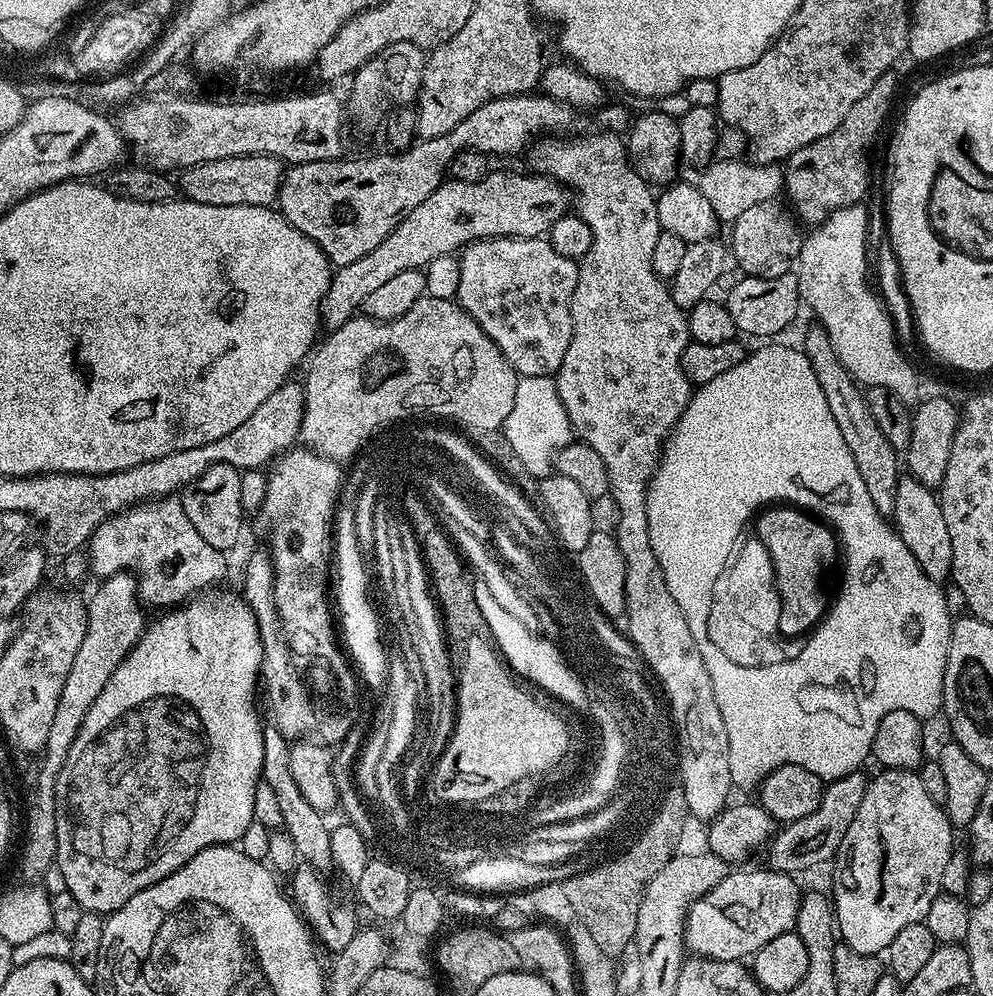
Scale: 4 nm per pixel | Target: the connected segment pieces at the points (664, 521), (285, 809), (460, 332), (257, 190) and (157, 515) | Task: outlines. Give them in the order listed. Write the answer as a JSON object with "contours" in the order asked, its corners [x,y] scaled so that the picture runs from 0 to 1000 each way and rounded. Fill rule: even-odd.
{"contours":[[[[773,343],[770,349],[765,349],[762,353],[754,352],[747,363],[743,363],[743,367],[738,367],[737,370],[731,371],[731,376],[723,376],[723,380],[715,380],[715,384],[704,387],[698,393],[697,403],[691,408],[691,412],[687,416],[687,420],[678,430],[676,438],[669,443],[669,452],[665,456],[665,465],[661,467],[661,474],[657,477],[653,484],[653,503],[651,504],[651,514],[653,516],[653,535],[655,536],[655,548],[659,552],[659,560],[663,560],[663,568],[667,572],[667,576],[671,580],[671,588],[675,592],[675,596],[679,600],[679,604],[683,604],[683,608],[687,612],[687,616],[693,626],[695,637],[699,637],[699,645],[703,649],[703,653],[707,657],[707,665],[711,669],[711,673],[715,677],[715,685],[719,693],[719,701],[723,705],[723,713],[727,713],[727,725],[731,729],[731,737],[733,738],[733,764],[735,765],[735,773],[737,774],[738,788],[743,792],[757,791],[760,792],[765,784],[777,775],[780,771],[785,771],[789,767],[799,767],[800,769],[812,769],[812,773],[816,773],[820,778],[826,780],[827,783],[833,785],[835,783],[843,783],[849,779],[855,779],[856,776],[863,774],[867,770],[866,766],[871,762],[875,762],[878,745],[880,743],[880,733],[884,733],[884,725],[896,717],[896,713],[916,713],[916,717],[927,721],[939,719],[942,715],[948,714],[951,705],[951,657],[957,637],[959,636],[960,619],[955,619],[951,615],[951,598],[947,595],[948,587],[940,582],[933,580],[933,576],[928,576],[928,568],[924,568],[924,564],[920,564],[920,556],[916,556],[916,552],[912,552],[912,544],[908,544],[908,540],[902,534],[901,529],[897,525],[892,524],[891,519],[883,514],[882,509],[876,504],[876,498],[872,496],[872,487],[868,484],[868,476],[864,476],[864,468],[860,468],[860,456],[856,456],[856,452],[852,449],[852,444],[848,440],[848,435],[845,434],[844,428],[840,425],[840,416],[836,416],[836,408],[832,408],[832,396],[828,396],[828,388],[824,388],[824,380],[820,376],[820,367],[816,367],[816,363],[810,357],[809,352],[805,348],[793,349],[790,345],[781,345],[785,343]],[[778,504],[793,504],[795,507],[801,508],[807,512],[813,512],[815,515],[821,516],[827,523],[833,524],[840,531],[841,537],[844,539],[845,549],[848,551],[848,562],[850,558],[850,583],[846,586],[846,595],[842,598],[842,603],[837,603],[836,609],[833,611],[832,617],[826,623],[824,630],[809,644],[810,654],[809,660],[802,662],[802,667],[794,667],[791,662],[787,662],[785,675],[749,675],[746,671],[740,672],[736,669],[731,669],[731,663],[724,656],[722,650],[711,637],[711,624],[707,620],[711,617],[713,611],[713,589],[715,589],[715,580],[720,580],[722,575],[728,574],[734,562],[736,562],[738,554],[743,549],[743,543],[747,536],[745,533],[749,529],[754,529],[755,520],[760,519],[766,513],[767,508],[776,507]]],[[[268,733],[265,737],[265,773],[264,782],[270,785],[279,800],[285,821],[285,832],[296,845],[299,858],[305,866],[313,867],[321,874],[335,870],[334,839],[331,827],[329,828],[327,818],[313,809],[306,801],[300,787],[296,785],[292,775],[293,748],[282,735]]],[[[428,296],[414,311],[407,313],[404,317],[400,317],[398,321],[390,323],[377,323],[376,318],[370,315],[360,315],[353,321],[349,321],[342,329],[333,330],[329,334],[330,338],[313,354],[310,369],[310,382],[305,383],[306,388],[306,419],[304,420],[304,428],[302,429],[302,439],[305,449],[312,450],[319,454],[322,458],[327,458],[339,464],[347,464],[382,430],[387,430],[390,426],[395,426],[398,422],[403,422],[406,418],[415,418],[418,414],[432,414],[435,418],[456,418],[463,426],[468,426],[471,430],[476,430],[479,434],[495,434],[507,431],[510,420],[514,416],[514,412],[518,412],[518,400],[520,399],[521,376],[514,367],[514,363],[506,355],[506,351],[502,351],[502,347],[490,335],[485,331],[485,327],[481,327],[481,323],[477,323],[477,319],[471,316],[458,300],[446,301],[443,297]]],[[[241,157],[240,159],[220,159],[216,163],[203,163],[202,165],[197,165],[193,169],[184,170],[183,176],[185,178],[180,178],[179,185],[183,190],[184,196],[190,201],[195,203],[203,203],[207,207],[270,207],[275,204],[282,196],[282,185],[286,182],[286,175],[288,169],[283,162],[279,161],[277,157]]],[[[176,497],[166,498],[156,504],[136,507],[120,518],[113,518],[93,533],[87,547],[87,566],[97,580],[108,580],[120,574],[132,574],[139,583],[139,598],[149,606],[158,606],[161,612],[180,608],[204,595],[212,586],[218,586],[230,574],[227,555],[216,552],[206,544],[203,536],[195,532],[191,520],[187,520],[184,505]]]]}

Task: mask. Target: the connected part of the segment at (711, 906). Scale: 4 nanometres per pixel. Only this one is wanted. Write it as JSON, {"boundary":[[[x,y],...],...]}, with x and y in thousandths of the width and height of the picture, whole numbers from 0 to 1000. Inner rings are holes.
{"boundary":[[[766,869],[761,871],[758,876],[741,876],[745,873],[734,874],[733,879],[729,880],[721,890],[719,890],[712,898],[705,900],[693,912],[693,919],[689,922],[689,951],[697,960],[710,960],[716,964],[744,964],[748,965],[750,962],[756,962],[761,959],[761,956],[775,946],[775,942],[783,942],[783,938],[792,938],[799,935],[802,930],[802,919],[806,913],[806,901],[808,899],[807,893],[802,893],[802,888],[797,879],[792,876],[779,876],[772,870]]]}

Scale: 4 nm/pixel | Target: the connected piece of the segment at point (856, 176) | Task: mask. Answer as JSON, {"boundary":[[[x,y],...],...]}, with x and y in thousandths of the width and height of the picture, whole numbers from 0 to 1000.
{"boundary":[[[901,71],[888,74],[888,78],[884,78],[884,82],[880,82],[880,86],[876,86],[876,90],[872,90],[856,110],[852,110],[852,118],[844,122],[841,131],[816,143],[816,147],[808,147],[808,151],[795,157],[789,166],[789,192],[794,193],[793,204],[814,227],[828,224],[840,211],[865,205],[871,200],[869,197],[874,193],[874,152],[898,108],[902,75]]]}

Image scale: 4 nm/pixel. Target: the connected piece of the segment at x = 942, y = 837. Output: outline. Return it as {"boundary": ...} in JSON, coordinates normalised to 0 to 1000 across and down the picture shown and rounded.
{"boundary":[[[908,771],[883,776],[882,780],[874,783],[874,792],[868,797],[864,817],[860,817],[860,825],[856,825],[856,833],[852,833],[846,846],[846,872],[836,895],[845,943],[856,954],[873,960],[889,957],[896,946],[900,946],[904,934],[912,934],[912,930],[930,925],[937,914],[937,906],[948,899],[949,876],[961,854],[961,828],[955,824],[950,810],[933,797],[925,778]]]}

